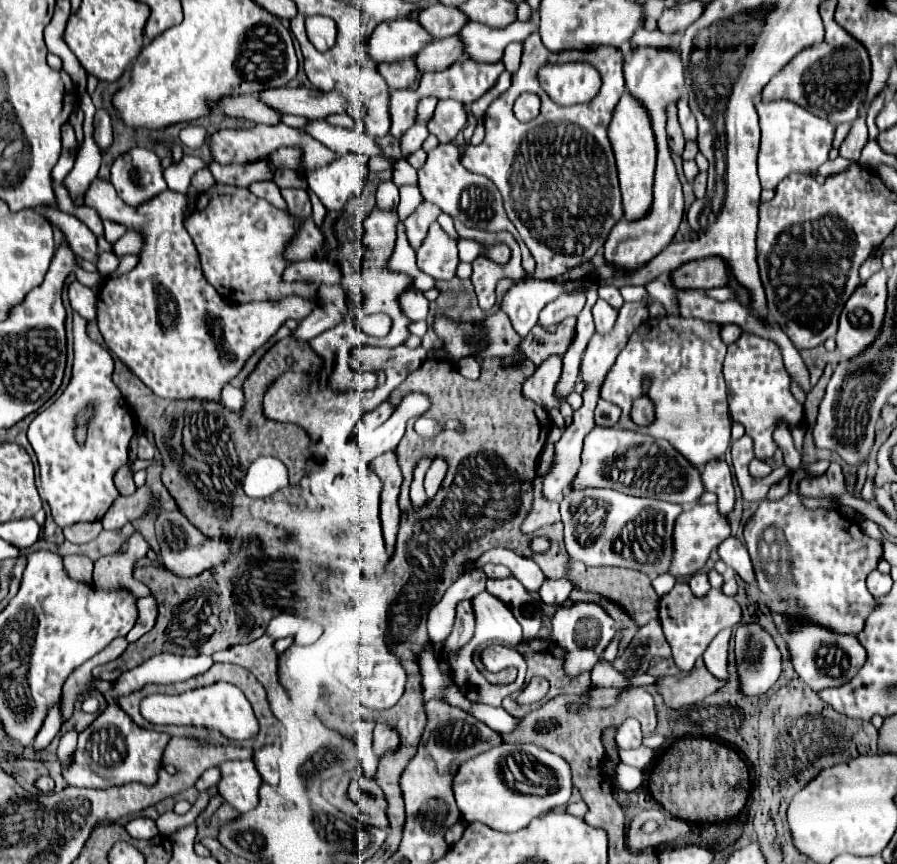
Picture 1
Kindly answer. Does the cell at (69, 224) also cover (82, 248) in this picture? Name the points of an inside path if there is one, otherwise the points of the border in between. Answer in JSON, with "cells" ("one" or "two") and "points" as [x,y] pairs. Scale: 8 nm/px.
{"cells":"one","points":[[80,249]]}

